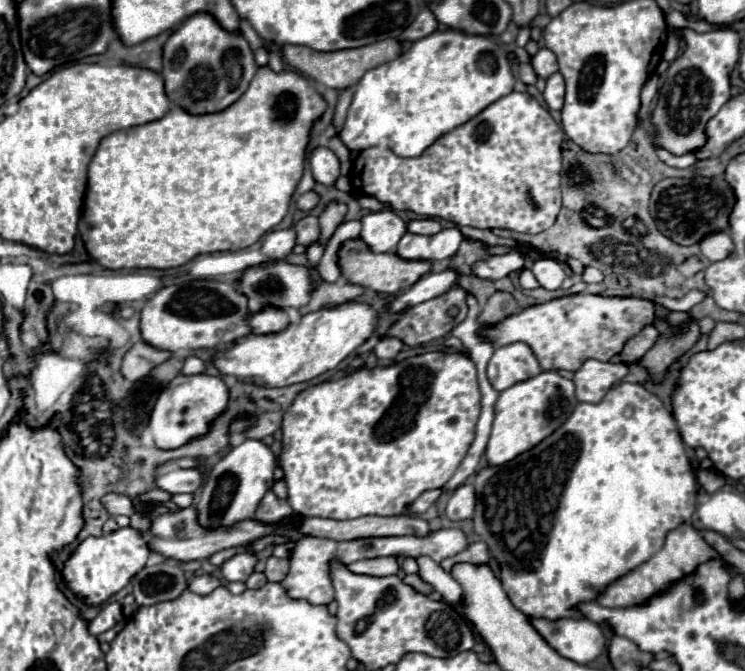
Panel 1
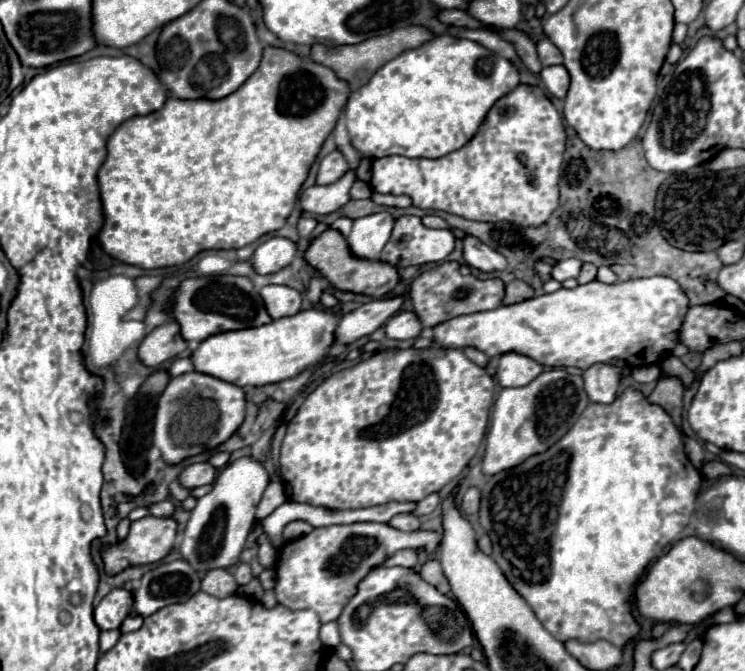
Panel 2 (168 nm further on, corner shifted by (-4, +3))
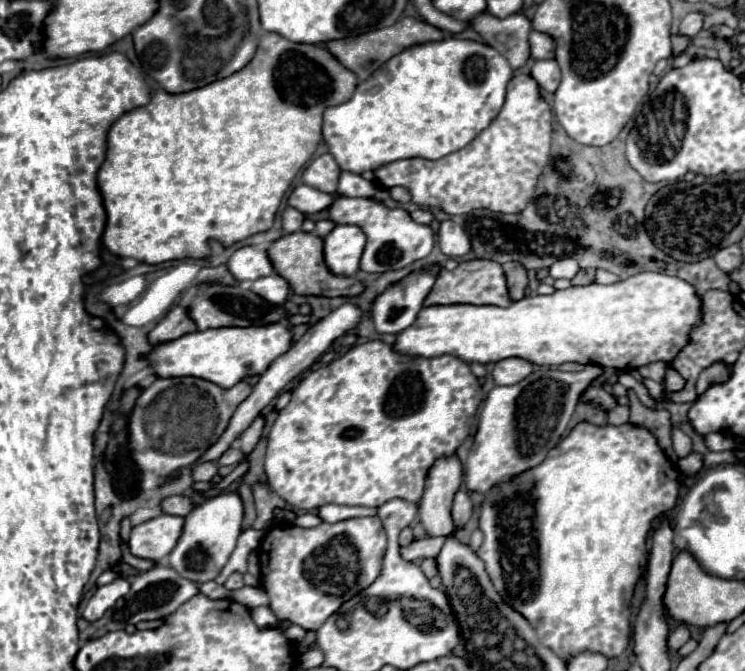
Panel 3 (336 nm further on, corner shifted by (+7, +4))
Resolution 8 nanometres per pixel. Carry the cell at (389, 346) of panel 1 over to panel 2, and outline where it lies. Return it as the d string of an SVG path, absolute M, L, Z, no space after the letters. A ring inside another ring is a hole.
M406 310L392 316L386 324L386 336L394 340L410 340L416 338L420 332L422 332L422 324L416 320L416 314Z

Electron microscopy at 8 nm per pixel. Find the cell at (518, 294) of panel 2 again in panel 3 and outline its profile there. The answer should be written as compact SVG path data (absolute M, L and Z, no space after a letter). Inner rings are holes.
M503 263L503 271L507 275L507 287L513 301L523 299L527 287L527 269L521 263Z

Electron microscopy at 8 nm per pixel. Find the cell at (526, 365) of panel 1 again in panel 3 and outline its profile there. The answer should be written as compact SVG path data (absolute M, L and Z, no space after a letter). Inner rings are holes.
M509 357L495 365L493 379L495 379L495 385L515 385L523 381L531 371L533 371L533 365L529 361L519 357Z

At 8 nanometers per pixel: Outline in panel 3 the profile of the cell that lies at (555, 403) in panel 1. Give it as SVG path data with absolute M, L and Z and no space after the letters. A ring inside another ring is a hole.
M585 365L579 373L537 369L527 379L511 387L493 387L483 403L473 447L465 463L467 491L487 493L495 485L511 481L519 473L541 465L545 455L565 435L581 393L601 375L601 365Z

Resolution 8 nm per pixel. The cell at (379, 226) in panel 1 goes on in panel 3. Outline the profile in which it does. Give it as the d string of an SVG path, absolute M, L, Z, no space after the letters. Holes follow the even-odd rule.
M337 225L325 239L325 263L333 275L349 277L359 271L361 251L365 247L365 235L359 227Z

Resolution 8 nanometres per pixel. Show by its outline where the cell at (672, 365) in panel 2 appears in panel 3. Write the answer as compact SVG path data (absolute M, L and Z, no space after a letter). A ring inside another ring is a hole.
M715 361L711 367L707 367L699 379L697 379L697 395L703 395L711 385L725 383L729 379L729 367L721 361Z

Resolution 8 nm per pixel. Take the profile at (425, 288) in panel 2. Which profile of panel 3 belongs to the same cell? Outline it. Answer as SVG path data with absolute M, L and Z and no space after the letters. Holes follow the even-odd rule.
M473 259L473 261L459 263L453 271L441 269L441 275L437 277L433 291L425 299L425 305L453 305L453 303L509 307L513 301L507 291L503 267L491 259Z

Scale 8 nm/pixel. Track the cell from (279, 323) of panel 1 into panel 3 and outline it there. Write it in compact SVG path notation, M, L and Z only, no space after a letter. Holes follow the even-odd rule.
M273 273L269 277L261 277L253 281L251 291L261 295L263 299L269 299L269 303L285 303L287 293L289 293L289 283L283 277Z

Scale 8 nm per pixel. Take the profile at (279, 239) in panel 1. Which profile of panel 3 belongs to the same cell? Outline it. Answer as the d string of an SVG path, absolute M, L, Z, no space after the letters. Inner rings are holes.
M241 247L227 261L231 275L237 281L255 281L273 273L273 265L263 247Z

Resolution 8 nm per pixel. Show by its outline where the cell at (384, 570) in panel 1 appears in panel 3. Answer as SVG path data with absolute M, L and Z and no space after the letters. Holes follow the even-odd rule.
M425 537L419 541L413 541L409 547L401 549L403 559L415 561L415 559L425 559L425 557L437 557L443 543L447 537Z

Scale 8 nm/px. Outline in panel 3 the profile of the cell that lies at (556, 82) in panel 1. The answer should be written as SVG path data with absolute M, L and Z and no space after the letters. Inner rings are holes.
M543 59L543 61L535 61L535 65L531 67L531 77L539 83L541 89L553 93L559 87L561 71L555 59Z

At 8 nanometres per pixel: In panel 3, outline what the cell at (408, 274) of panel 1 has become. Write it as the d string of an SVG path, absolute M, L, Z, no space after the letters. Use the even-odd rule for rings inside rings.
M297 231L291 235L283 235L281 239L273 241L267 249L267 255L283 279L289 281L291 289L297 295L323 295L323 297L353 297L363 291L363 283L355 277L337 277L329 273L323 261L323 239L315 233Z

